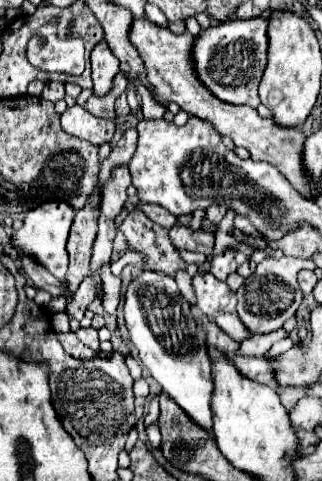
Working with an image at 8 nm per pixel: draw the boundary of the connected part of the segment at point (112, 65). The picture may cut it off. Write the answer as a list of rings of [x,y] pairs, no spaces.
[[[101,42],[91,52],[93,66],[93,94],[105,96],[113,88],[113,78],[119,74],[119,60],[107,48],[107,42]]]

